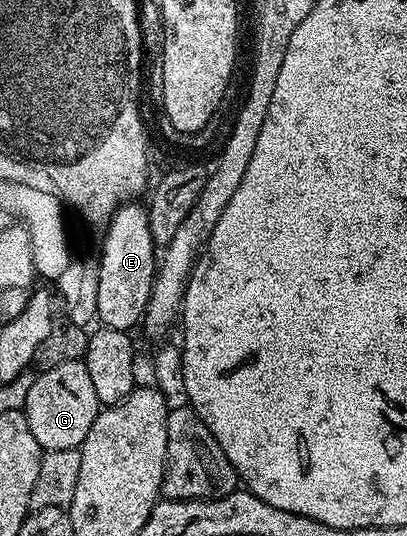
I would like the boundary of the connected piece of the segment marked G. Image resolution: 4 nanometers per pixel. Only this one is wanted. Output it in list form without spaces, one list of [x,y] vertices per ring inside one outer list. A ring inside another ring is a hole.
[[[75,359],[41,370],[39,373],[40,376],[32,379],[22,408],[30,425],[30,433],[34,433],[34,441],[38,441],[38,445],[44,451],[79,449],[86,441],[86,433],[90,433],[90,425],[94,425],[102,410],[86,365],[83,361]]]

